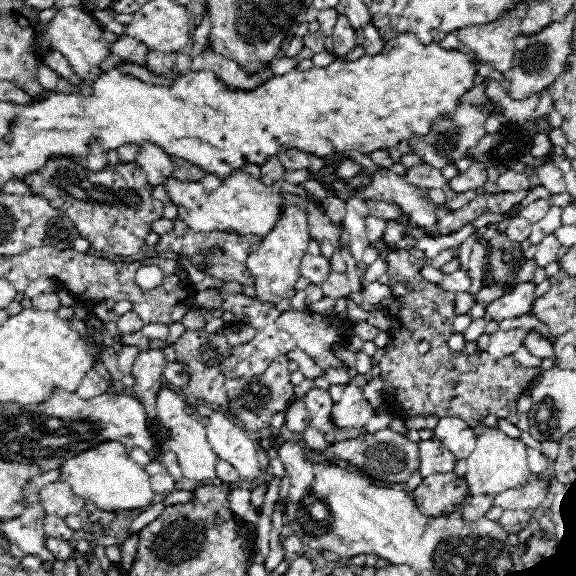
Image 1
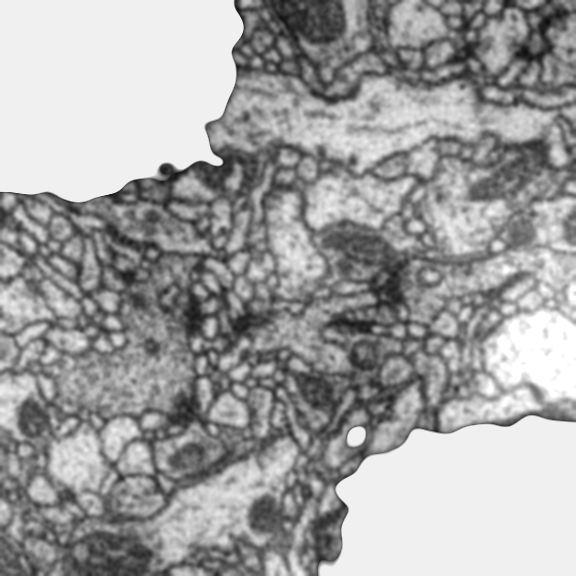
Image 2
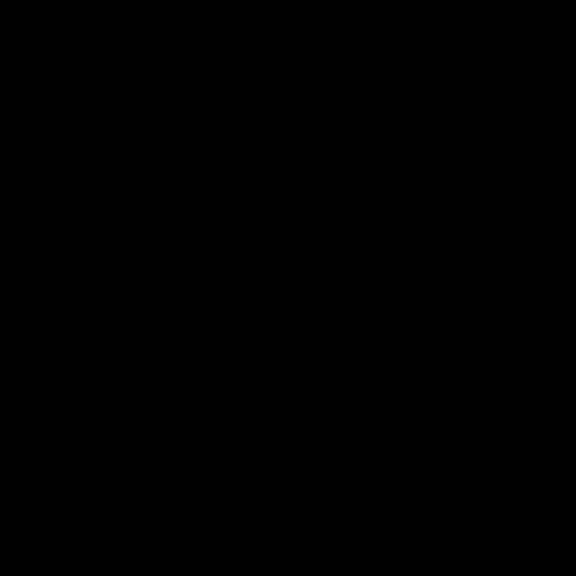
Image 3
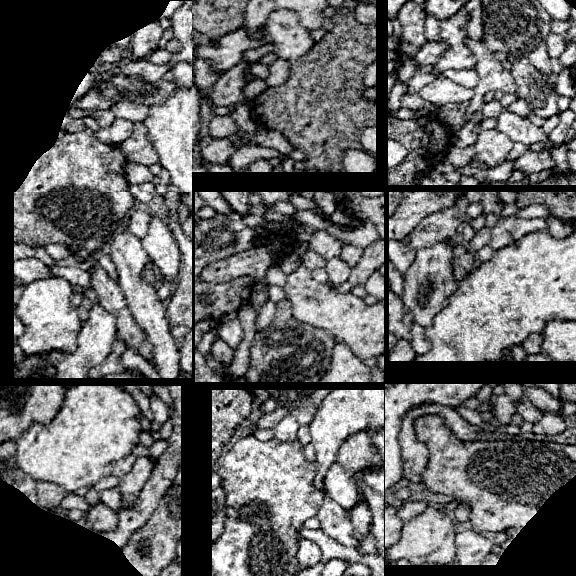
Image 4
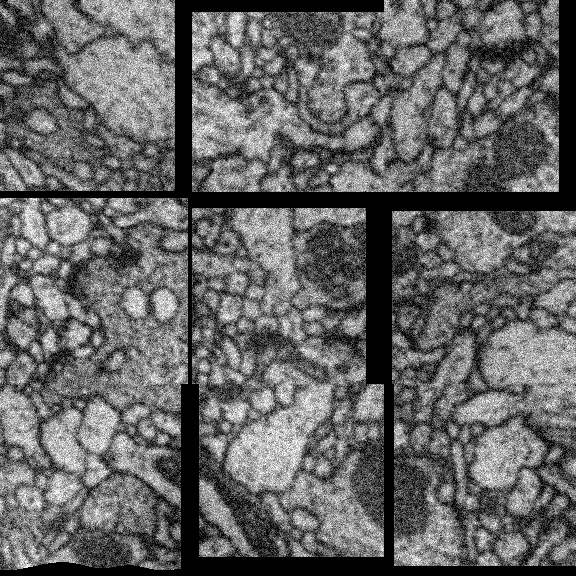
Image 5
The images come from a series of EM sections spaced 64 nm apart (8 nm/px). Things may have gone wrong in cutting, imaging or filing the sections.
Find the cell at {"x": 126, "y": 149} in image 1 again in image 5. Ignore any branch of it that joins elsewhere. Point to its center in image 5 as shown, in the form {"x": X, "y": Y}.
{"x": 443, "y": 125}

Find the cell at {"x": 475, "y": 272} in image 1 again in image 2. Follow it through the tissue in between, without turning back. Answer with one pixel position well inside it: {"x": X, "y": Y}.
{"x": 103, "y": 254}

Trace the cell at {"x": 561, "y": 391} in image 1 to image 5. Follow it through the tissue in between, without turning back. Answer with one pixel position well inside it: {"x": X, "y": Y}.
{"x": 17, "y": 415}

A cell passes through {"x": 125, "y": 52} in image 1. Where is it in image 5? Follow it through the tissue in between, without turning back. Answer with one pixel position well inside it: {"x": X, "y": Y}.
{"x": 408, "y": 61}

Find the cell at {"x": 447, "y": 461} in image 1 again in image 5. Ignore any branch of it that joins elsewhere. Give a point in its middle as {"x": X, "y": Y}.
{"x": 98, "y": 469}

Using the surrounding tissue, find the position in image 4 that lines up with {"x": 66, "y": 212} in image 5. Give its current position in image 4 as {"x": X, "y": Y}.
{"x": 504, "y": 159}

